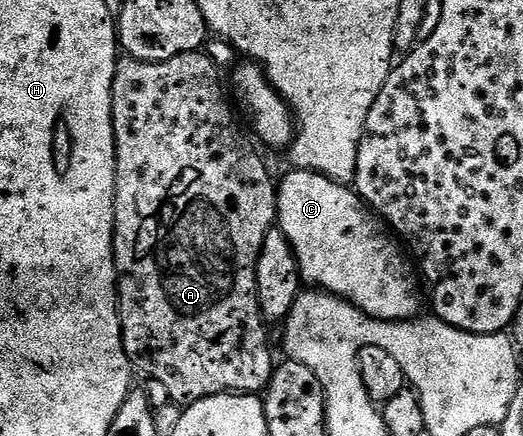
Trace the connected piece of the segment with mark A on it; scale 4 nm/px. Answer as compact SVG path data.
M200 50L200 51L197 51L197 52L186 52L186 53L185 53L185 54L177 54L177 58L169 58L169 59L168 59L168 60L166 60L166 61L165 61L165 62L145 62L145 61L144 61L144 60L138 60L138 59L137 59L137 58L133 58L133 57L132 57L132 56L128 56L128 55L124 55L124 56L123 56L123 57L122 57L122 59L120 59L120 61L119 61L119 65L118 65L118 66L116 66L116 67L115 67L115 77L114 77L114 78L113 78L113 106L112 106L112 107L111 107L111 117L112 117L112 118L113 118L113 130L114 130L114 131L115 131L115 275L116 275L116 277L117 277L117 295L118 295L118 298L119 298L119 321L120 321L120 322L121 322L121 334L122 334L122 335L123 335L123 349L124 349L124 350L125 350L125 354L126 354L126 355L127 355L127 359L128 359L128 360L130 360L130 361L131 361L131 367L132 367L132 369L135 369L135 370L138 370L138 371L139 371L139 368L140 368L140 370L141 370L141 371L143 371L143 372L144 372L144 374L145 374L145 375L147 375L147 376L152 376L152 378L153 378L153 379L155 379L155 380L156 380L156 382L157 382L157 383L159 383L159 384L160 384L160 386L161 386L161 387L163 387L163 388L164 388L164 390L165 390L165 391L167 391L167 392L168 392L168 394L169 394L169 395L171 395L171 396L168 396L168 397L170 397L170 399L171 399L171 400L172 400L172 401L175 401L175 402L190 402L190 401L193 401L193 400L200 400L200 399L201 399L201 398L205 398L205 397L206 397L206 396L216 396L216 395L217 395L217 393L218 393L218 392L242 392L242 393L244 393L244 394L259 394L259 393L262 393L262 392L263 392L263 391L264 391L264 389L266 389L266 387L267 387L267 384L268 384L268 382L270 382L270 380L271 380L271 373L272 373L272 371L273 371L273 363L272 363L272 364L271 364L271 344L270 344L270 342L269 342L269 341L267 341L267 328L269 328L269 324L268 324L268 321L267 321L267 320L265 320L265 319L264 319L264 316L263 316L263 312L262 312L262 302L261 302L261 301L260 301L260 300L259 300L259 296L258 296L258 286L257 286L257 270L258 270L258 258L259 258L259 255L260 255L260 254L261 254L261 252L262 252L262 244L263 244L263 243L264 243L264 242L265 242L265 238L266 238L266 235L267 235L267 234L269 234L269 232L270 232L270 230L271 230L271 228L273 228L273 227L276 227L276 224L277 224L277 213L278 213L278 210L279 210L279 198L278 198L278 195L277 195L277 184L276 184L276 181L275 181L275 180L274 180L274 179L273 179L273 177L272 177L272 176L271 176L271 175L270 175L270 174L269 174L269 172L268 172L268 171L267 171L267 169L266 169L266 162L265 162L265 159L264 159L264 157L263 157L263 156L262 156L262 155L260 155L260 156L259 156L259 152L258 152L258 150L257 150L257 149L255 149L255 148L254 148L254 146L253 146L253 145L251 145L251 140L252 140L252 137L251 137L251 136L250 136L250 135L248 135L248 136L249 136L249 137L247 137L247 136L246 136L246 134L245 134L245 133L243 133L243 128L242 128L242 126L241 126L241 125L239 125L239 124L238 124L238 122L237 122L237 121L235 121L235 112L236 112L236 109L235 109L235 108L234 108L234 107L233 107L233 104L232 104L232 101L231 101L231 100L230 100L230 99L229 99L229 96L228 96L228 100L229 100L229 101L227 101L227 96L226 96L226 94L225 94L225 93L223 93L223 80L222 80L222 78L221 78L221 77L219 77L219 76L222 76L222 75L221 75L221 70L220 70L220 69L219 69L219 67L218 67L218 66L217 66L217 65L215 65L215 64L214 64L214 63L213 63L213 61L212 61L212 60L210 60L210 58L209 58L209 57L208 57L208 56L207 56L207 53L206 53L206 51L203 51L203 50Z

